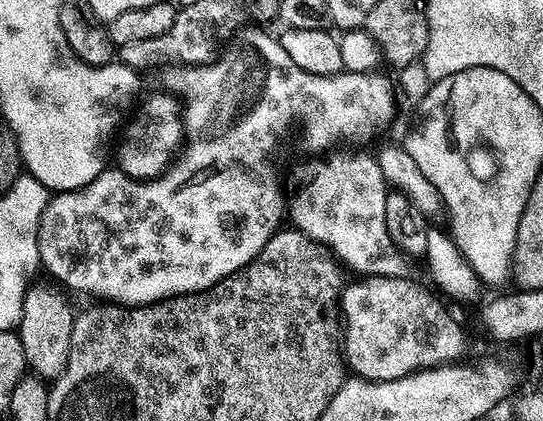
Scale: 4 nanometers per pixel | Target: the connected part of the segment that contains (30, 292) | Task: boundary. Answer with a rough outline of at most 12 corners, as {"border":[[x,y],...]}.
{"border":[[27,285],[16,333],[27,367],[58,377],[72,324],[67,295]]}

